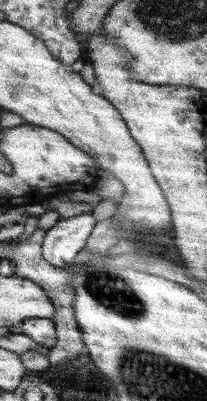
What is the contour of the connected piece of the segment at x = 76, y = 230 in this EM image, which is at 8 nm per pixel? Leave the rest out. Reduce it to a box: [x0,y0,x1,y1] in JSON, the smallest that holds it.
[41,212,95,268]

